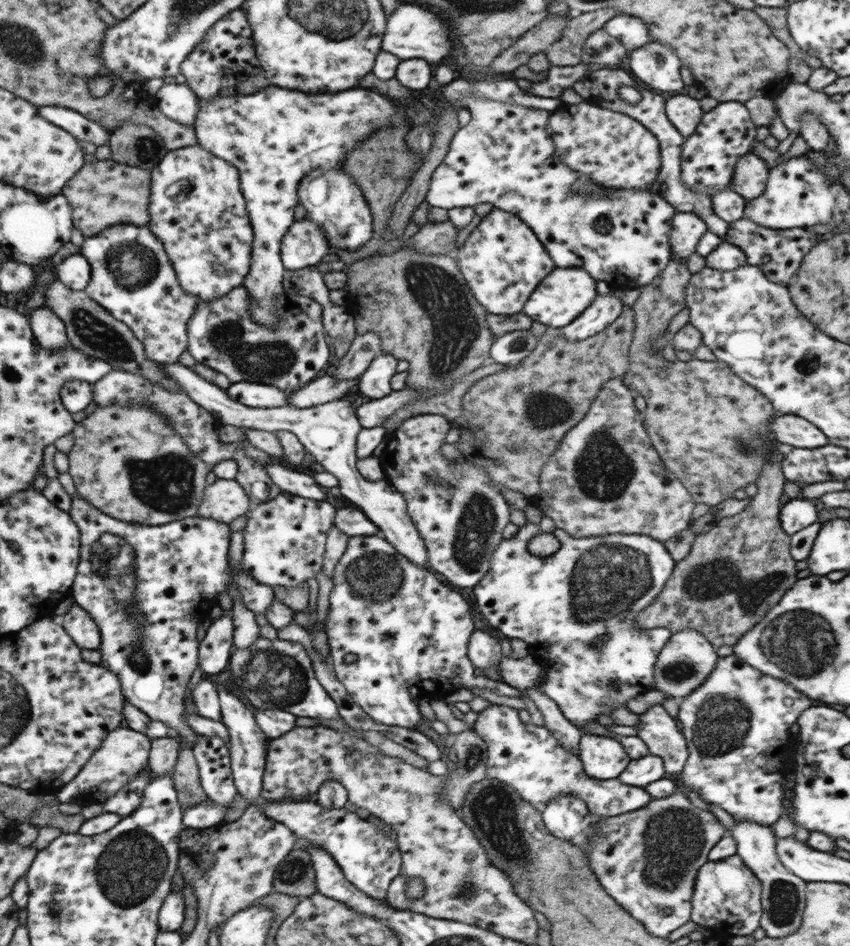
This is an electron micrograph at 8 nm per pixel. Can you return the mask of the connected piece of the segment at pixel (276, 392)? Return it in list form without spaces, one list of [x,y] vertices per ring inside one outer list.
[[[231,383],[226,392],[232,400],[250,408],[280,408],[287,405],[287,392],[269,384]]]

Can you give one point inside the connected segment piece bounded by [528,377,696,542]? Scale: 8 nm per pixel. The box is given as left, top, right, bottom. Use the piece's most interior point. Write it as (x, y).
(605, 477)

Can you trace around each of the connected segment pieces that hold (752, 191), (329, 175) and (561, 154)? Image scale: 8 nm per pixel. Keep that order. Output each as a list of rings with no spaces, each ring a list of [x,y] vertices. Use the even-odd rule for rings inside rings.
[[[753,152],[745,154],[734,166],[730,190],[747,202],[754,201],[764,193],[769,173],[769,166],[762,158],[754,155]]]
[[[344,168],[312,171],[298,183],[297,194],[298,204],[306,209],[305,218],[324,232],[330,246],[354,252],[375,236],[370,208],[362,191]]]
[[[582,101],[579,104],[562,103],[551,111],[548,119],[551,139],[558,159],[600,187],[610,189],[637,189],[648,191],[660,171],[661,154],[658,139],[631,116],[600,108]]]

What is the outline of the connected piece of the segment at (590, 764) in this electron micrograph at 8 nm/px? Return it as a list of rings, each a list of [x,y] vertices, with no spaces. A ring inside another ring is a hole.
[[[582,733],[578,755],[584,773],[597,780],[617,779],[631,761],[620,742],[603,735]]]

